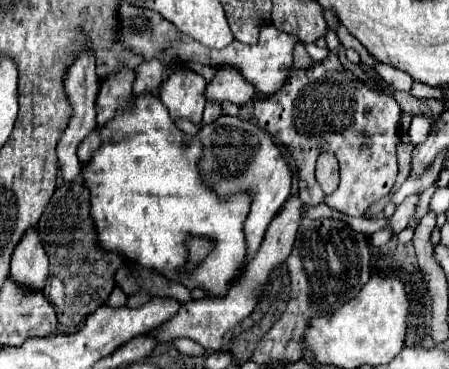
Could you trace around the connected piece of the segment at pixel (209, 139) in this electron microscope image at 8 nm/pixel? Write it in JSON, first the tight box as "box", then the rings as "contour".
{"box":[196,115,292,265],"contour":[[[220,115],[214,123],[202,125],[196,133],[196,137],[202,143],[202,157],[198,161],[198,171],[202,175],[202,181],[222,199],[228,199],[236,193],[250,193],[252,205],[250,213],[244,221],[244,235],[246,235],[246,259],[244,265],[256,255],[260,249],[260,243],[266,235],[266,229],[290,197],[290,185],[292,185],[292,173],[282,157],[278,145],[266,135],[260,127],[252,125],[250,121],[242,121],[240,117],[228,117]]]}

